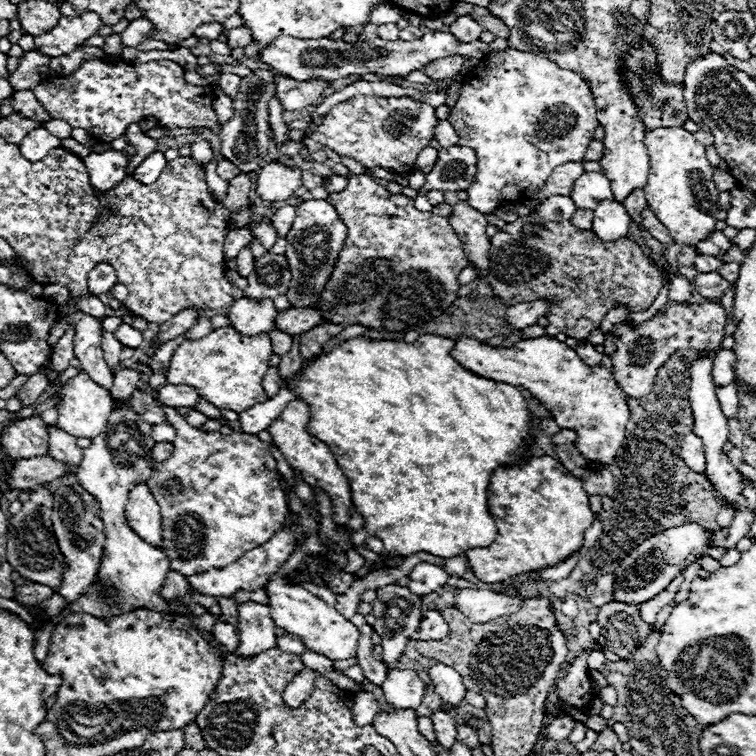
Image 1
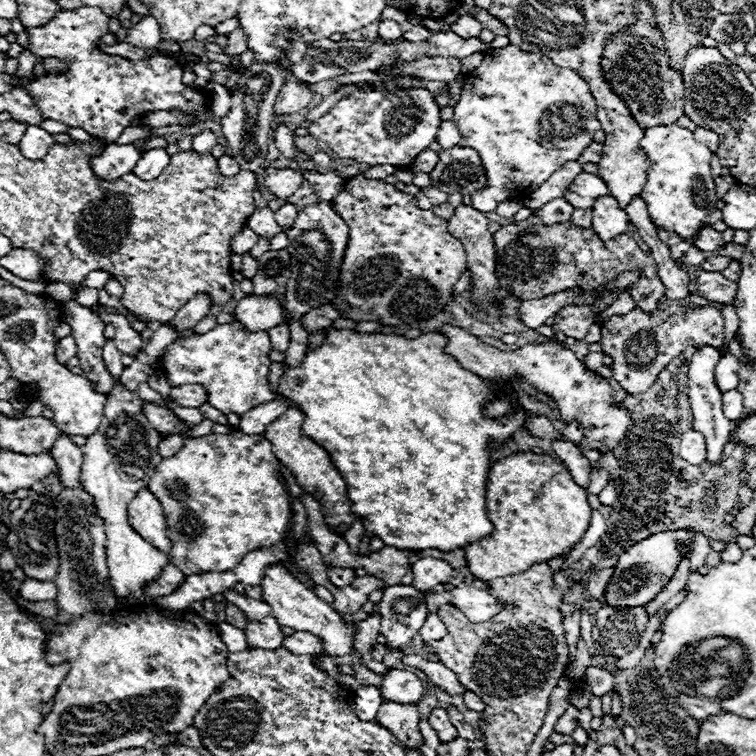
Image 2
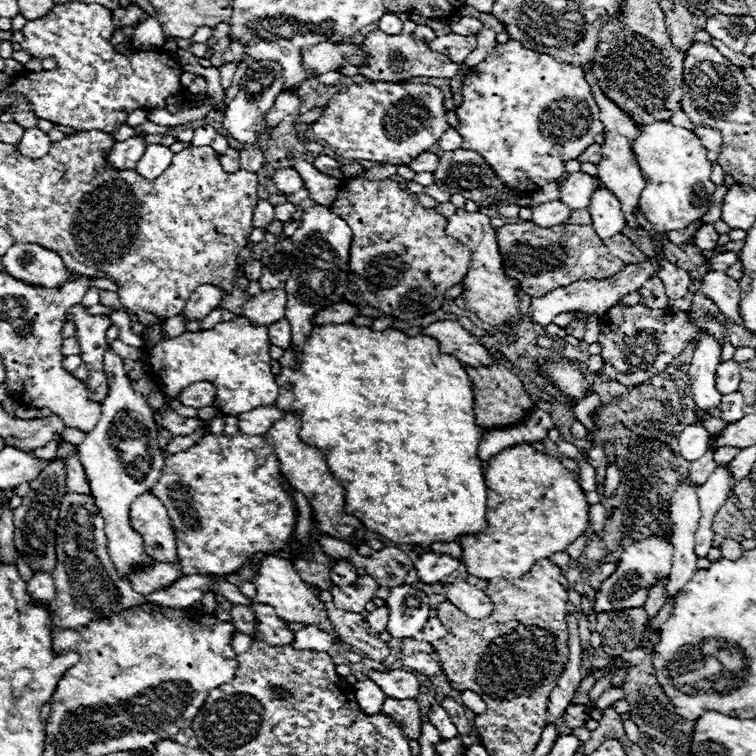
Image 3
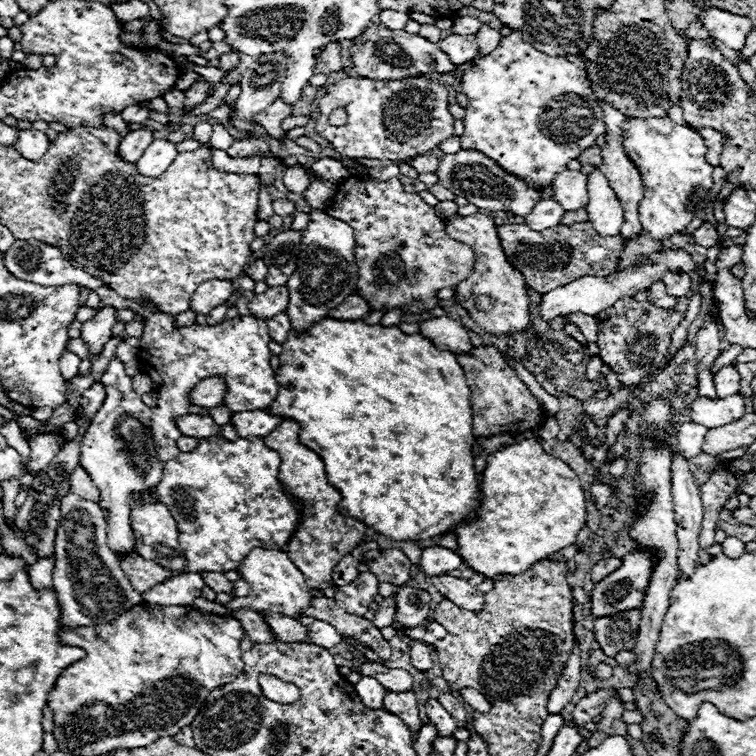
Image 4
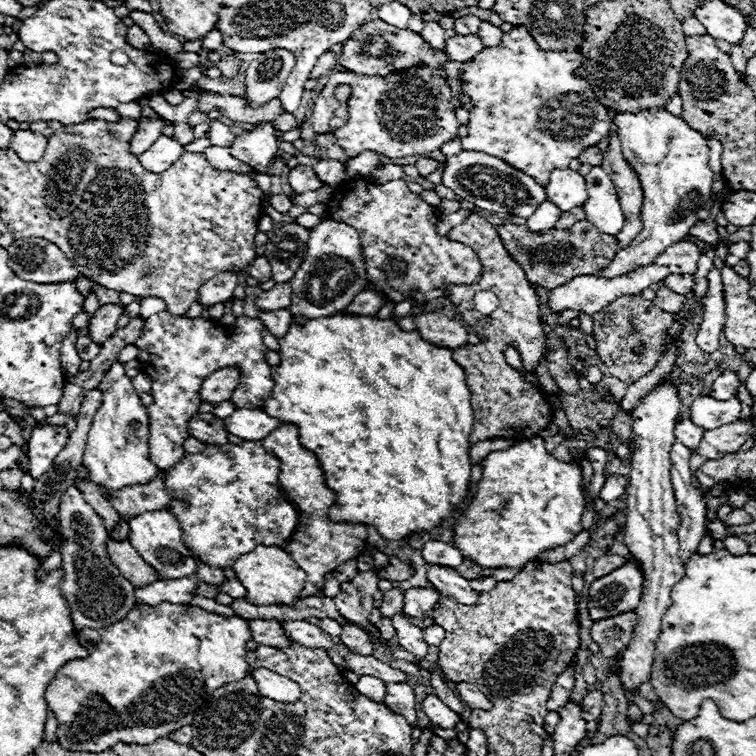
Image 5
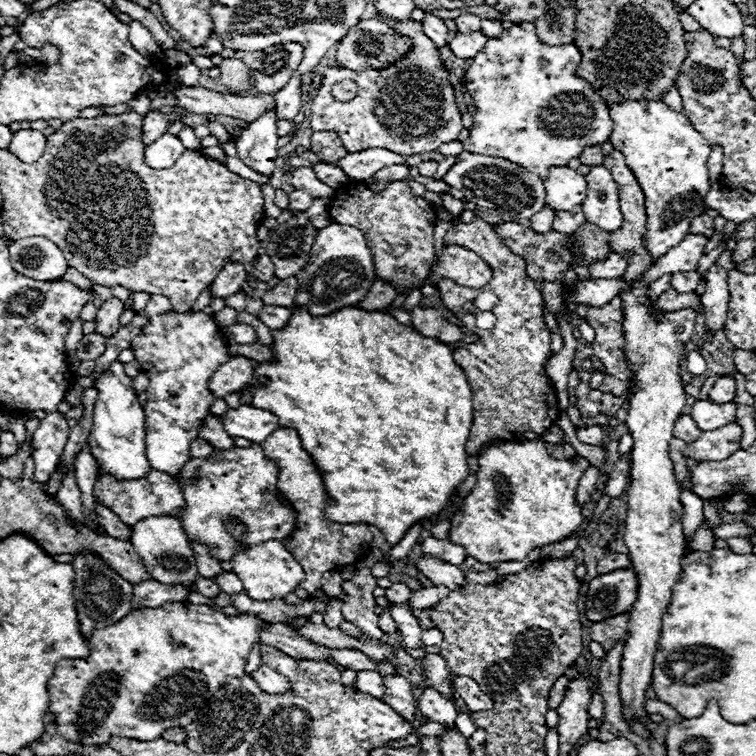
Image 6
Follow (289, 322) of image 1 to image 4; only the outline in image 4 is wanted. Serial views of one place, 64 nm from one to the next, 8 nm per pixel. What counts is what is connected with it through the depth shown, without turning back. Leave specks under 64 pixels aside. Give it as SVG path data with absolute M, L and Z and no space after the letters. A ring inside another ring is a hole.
M350 296L346 298L346 304L334 308L334 312L328 312L326 318L336 318L336 320L356 320L368 314L368 304L360 296Z

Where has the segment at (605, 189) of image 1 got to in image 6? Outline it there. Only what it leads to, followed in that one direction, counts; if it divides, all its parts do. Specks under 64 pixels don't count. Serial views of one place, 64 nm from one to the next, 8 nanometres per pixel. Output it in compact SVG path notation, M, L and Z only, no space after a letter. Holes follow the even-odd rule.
M568 166L550 168L546 180L546 204L554 210L572 210L586 200L586 180Z

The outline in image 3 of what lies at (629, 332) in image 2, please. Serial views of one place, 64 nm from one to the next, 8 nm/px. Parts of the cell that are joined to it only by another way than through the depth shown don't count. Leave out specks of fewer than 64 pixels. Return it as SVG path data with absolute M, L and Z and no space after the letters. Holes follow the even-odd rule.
M636 304L632 308L614 306L602 316L598 316L598 322L598 344L602 346L600 356L606 362L612 362L612 366L616 368L616 380L628 388L636 388L650 382L656 374L666 370L668 364L688 344L696 344L702 338L702 334L712 334L718 342L724 334L724 324L718 322L716 316L704 316L700 322L694 322L694 318L688 312L682 312L678 308L652 310L642 304Z

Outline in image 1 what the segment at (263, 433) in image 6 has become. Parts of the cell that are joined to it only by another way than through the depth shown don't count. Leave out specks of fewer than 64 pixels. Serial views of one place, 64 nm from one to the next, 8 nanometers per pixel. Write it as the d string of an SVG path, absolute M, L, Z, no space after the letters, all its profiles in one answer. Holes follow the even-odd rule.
M282 386L280 392L272 400L246 408L244 412L240 412L242 430L246 434L258 434L260 430L268 430L268 426L278 418L282 408L294 398L296 398L294 390L290 386Z

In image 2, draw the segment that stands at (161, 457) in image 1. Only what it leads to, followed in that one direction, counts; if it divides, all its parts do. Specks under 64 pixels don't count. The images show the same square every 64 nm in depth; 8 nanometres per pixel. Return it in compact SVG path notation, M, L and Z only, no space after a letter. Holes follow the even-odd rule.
M174 434L174 436L164 438L164 440L158 444L158 454L160 454L162 458L170 458L170 456L174 456L180 448L182 448L182 438L180 438L178 434Z

